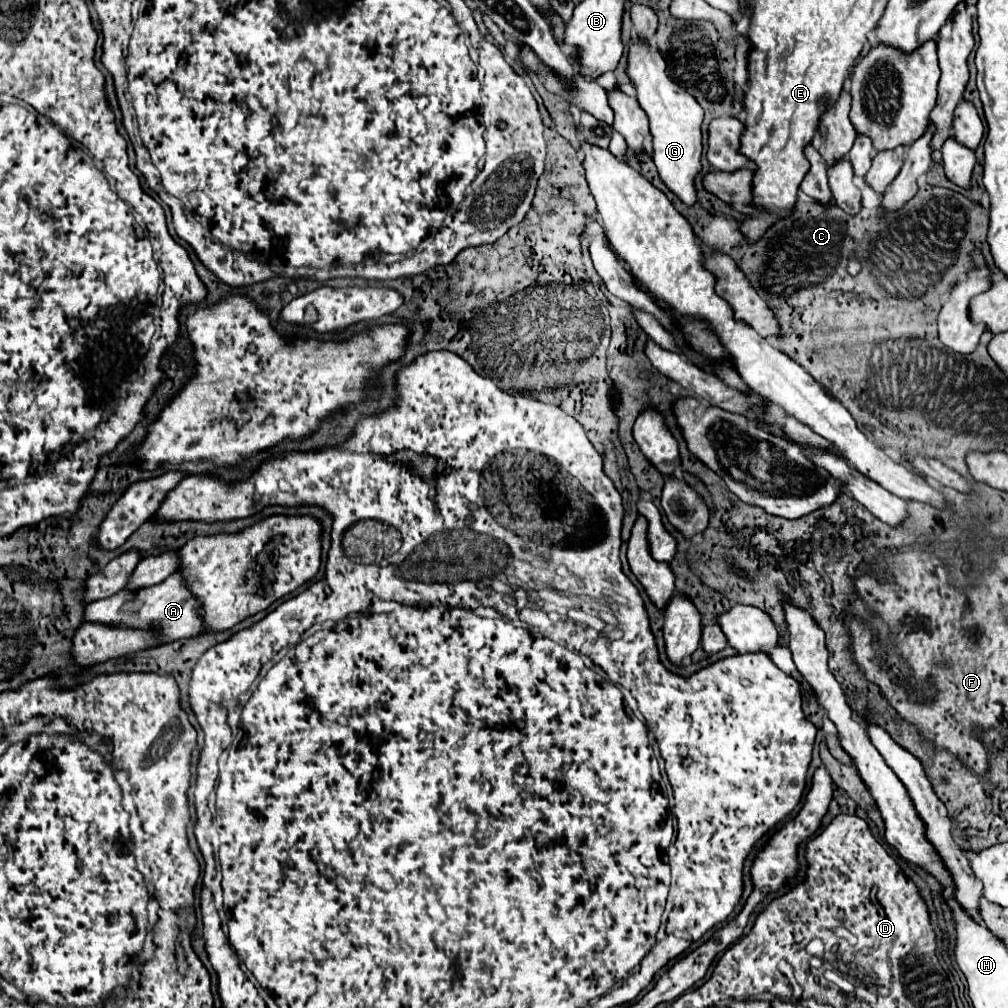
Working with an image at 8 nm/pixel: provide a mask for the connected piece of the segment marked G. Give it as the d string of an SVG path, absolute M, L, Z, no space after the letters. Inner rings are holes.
M644 39L630 41L626 73L638 93L638 103L642 105L642 109L650 119L650 133L654 137L654 163L658 167L662 181L686 205L692 205L696 201L694 177L700 171L700 155L702 155L700 123L704 111L690 93L686 93L666 75L666 63L660 51L650 47Z

